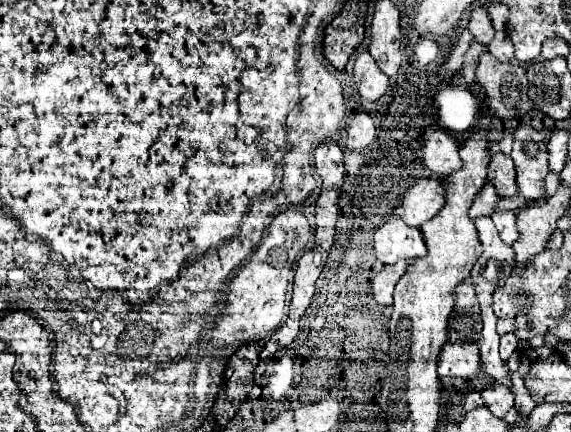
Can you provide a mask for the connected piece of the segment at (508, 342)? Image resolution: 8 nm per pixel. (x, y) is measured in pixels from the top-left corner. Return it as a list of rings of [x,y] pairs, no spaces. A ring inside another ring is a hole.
[[[503,335],[501,337],[501,359],[509,359],[509,355],[517,349],[517,343],[519,343],[519,339],[515,337],[515,335]]]

